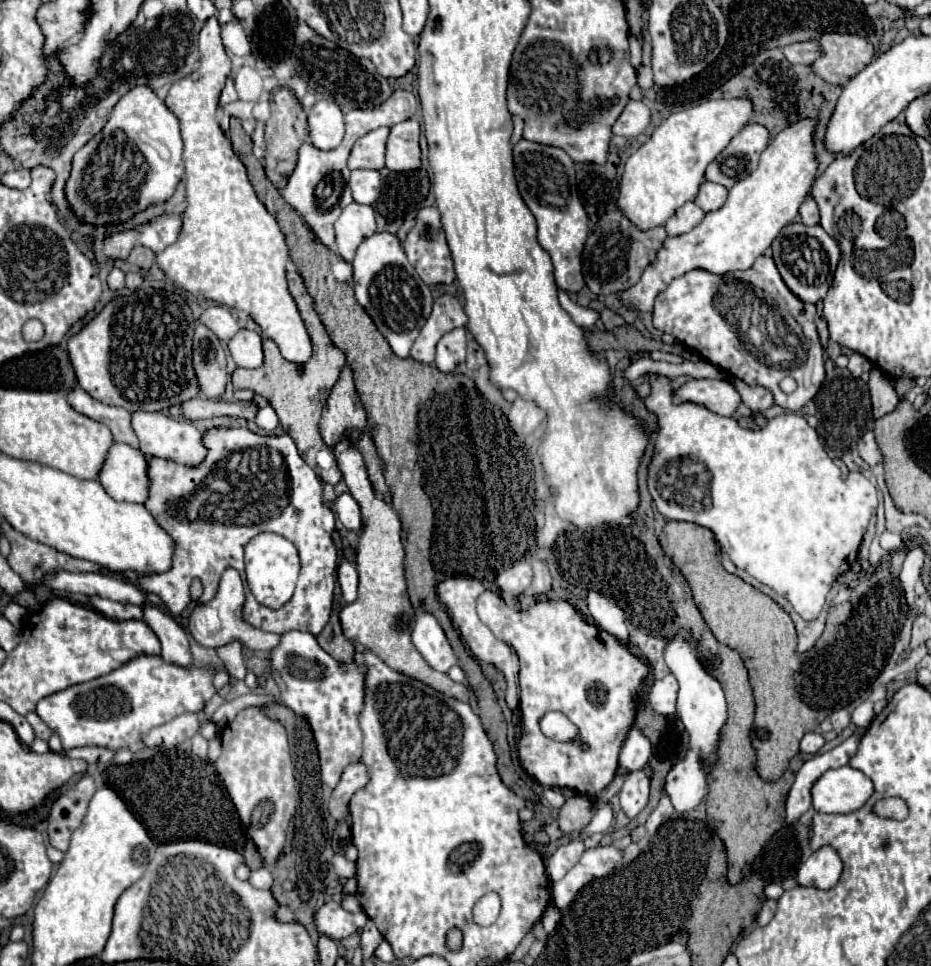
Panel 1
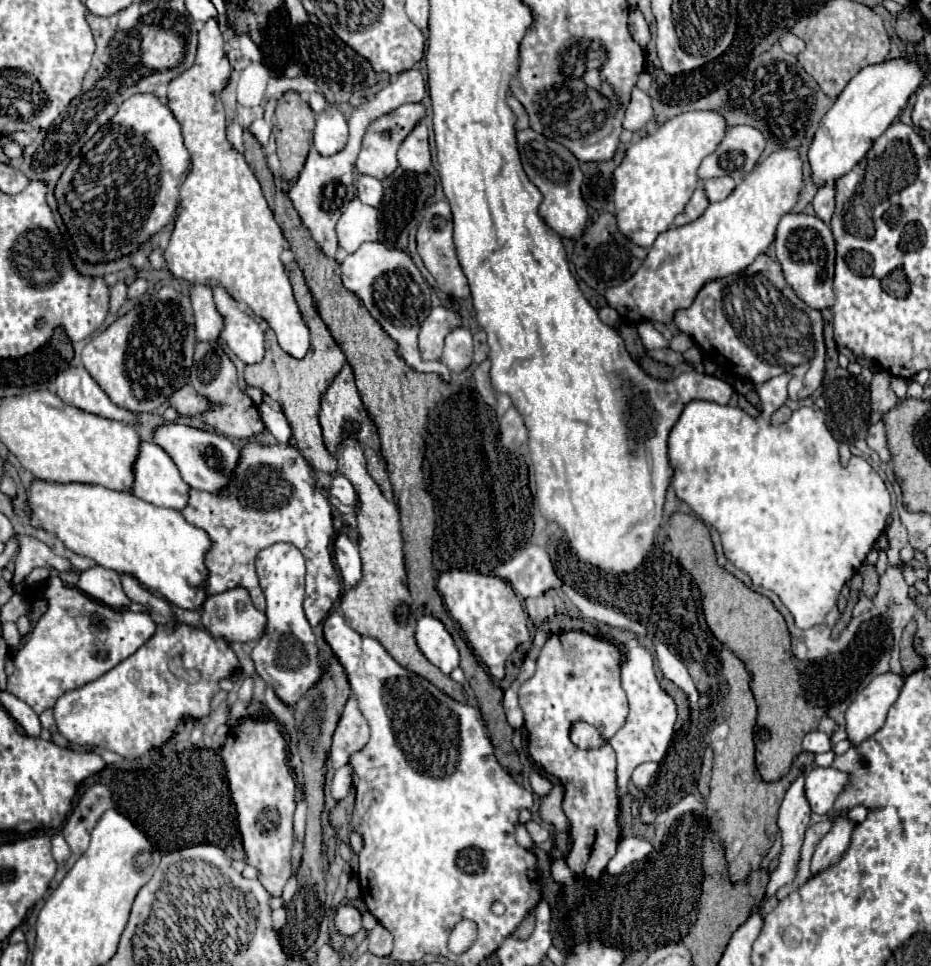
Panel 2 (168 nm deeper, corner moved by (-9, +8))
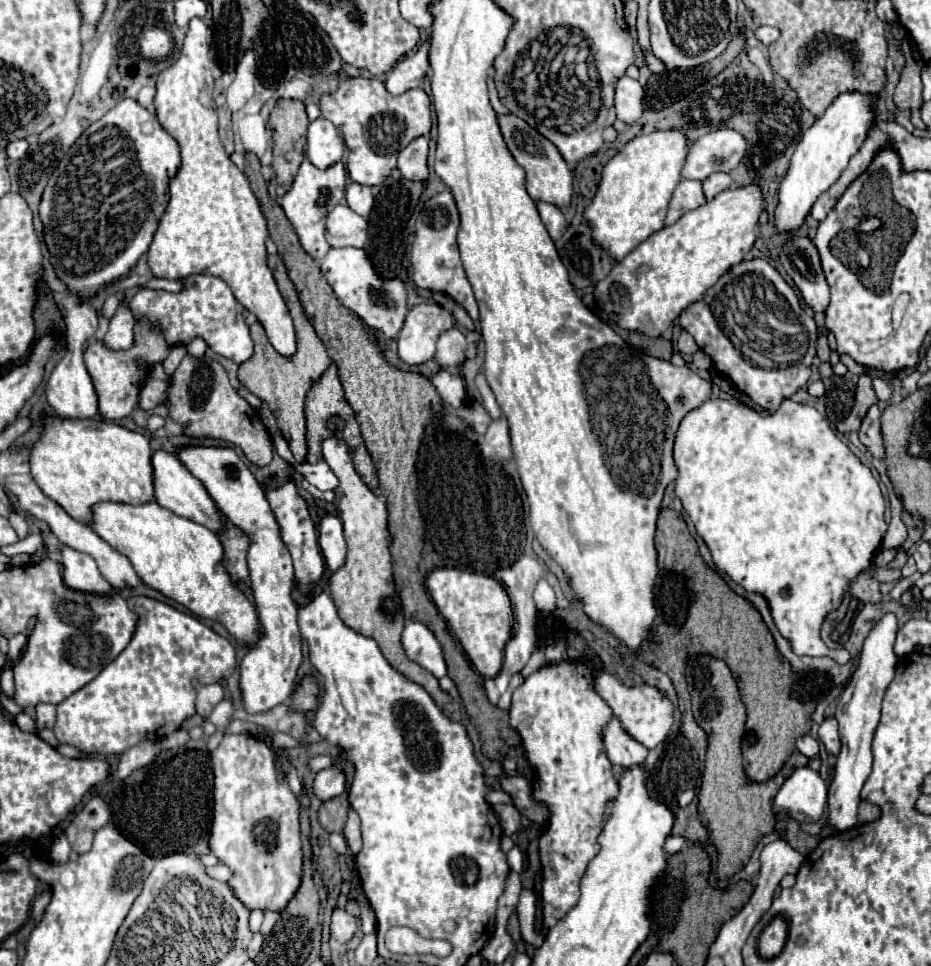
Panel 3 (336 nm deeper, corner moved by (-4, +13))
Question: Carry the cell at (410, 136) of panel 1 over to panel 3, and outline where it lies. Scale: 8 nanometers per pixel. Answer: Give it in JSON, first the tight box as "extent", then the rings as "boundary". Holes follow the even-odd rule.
{"extent":[397,136,429,180],"boundary":[[[419,136],[415,140],[411,140],[401,152],[399,152],[399,160],[397,160],[397,168],[401,170],[401,174],[409,180],[427,180],[427,144],[429,138],[427,136]]]}

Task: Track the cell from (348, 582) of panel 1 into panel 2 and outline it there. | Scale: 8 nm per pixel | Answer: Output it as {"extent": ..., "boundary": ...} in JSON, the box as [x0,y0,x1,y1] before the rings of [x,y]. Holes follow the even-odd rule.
{"extent":[332,533,362,587],"boundary":[[[338,533],[334,537],[332,549],[334,549],[334,559],[338,563],[344,587],[354,587],[362,577],[362,567],[360,567],[362,563],[360,563],[360,555],[358,555],[358,545],[352,543],[348,539],[348,535]]]}

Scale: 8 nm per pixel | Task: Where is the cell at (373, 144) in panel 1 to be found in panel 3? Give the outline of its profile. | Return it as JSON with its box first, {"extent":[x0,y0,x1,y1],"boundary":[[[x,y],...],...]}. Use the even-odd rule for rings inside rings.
{"extent":[321,78,431,186],"boundary":[[[347,78],[337,92],[321,96],[321,112],[329,118],[345,138],[349,148],[347,170],[353,182],[365,186],[383,184],[397,162],[397,154],[413,138],[431,130],[431,102],[423,90],[409,90],[401,96],[391,96],[381,80]]]}

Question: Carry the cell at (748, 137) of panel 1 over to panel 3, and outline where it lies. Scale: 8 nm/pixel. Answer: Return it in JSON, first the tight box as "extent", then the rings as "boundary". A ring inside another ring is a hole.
{"extent":[681,128,747,180],"boundary":[[[717,128],[689,146],[681,176],[705,180],[713,172],[731,172],[743,160],[747,140],[733,128]]]}

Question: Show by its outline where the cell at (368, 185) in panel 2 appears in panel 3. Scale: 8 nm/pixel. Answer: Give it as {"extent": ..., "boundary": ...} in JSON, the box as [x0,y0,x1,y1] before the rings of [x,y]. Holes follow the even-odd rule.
{"extent":[345,182,373,216],"boundary":[[[353,182],[353,184],[349,184],[345,198],[347,198],[347,206],[351,210],[355,210],[361,216],[369,216],[371,208],[373,208],[373,192],[369,186]]]}

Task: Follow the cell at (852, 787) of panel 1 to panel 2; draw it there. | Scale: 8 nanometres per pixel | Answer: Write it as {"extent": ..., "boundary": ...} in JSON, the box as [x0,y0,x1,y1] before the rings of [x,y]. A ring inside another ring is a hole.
{"extent":[804,767,848,815],"boundary":[[[814,767],[806,773],[806,787],[804,795],[810,803],[812,813],[816,815],[828,815],[832,811],[832,805],[844,785],[848,783],[848,775],[842,771],[836,771],[832,767]]]}

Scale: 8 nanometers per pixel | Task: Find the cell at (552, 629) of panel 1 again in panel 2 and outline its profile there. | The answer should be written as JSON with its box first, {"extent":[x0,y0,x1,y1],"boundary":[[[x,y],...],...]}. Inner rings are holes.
{"extent":[520,631,628,887],"boundary":[[[566,631],[560,635],[552,635],[536,661],[538,669],[532,679],[522,683],[520,687],[520,707],[524,711],[524,727],[528,731],[528,753],[530,757],[544,767],[546,773],[556,775],[564,787],[564,803],[562,809],[570,821],[570,837],[568,837],[568,853],[566,865],[574,871],[574,877],[584,879],[590,887],[600,883],[600,877],[606,869],[606,863],[614,857],[620,839],[620,801],[618,801],[618,785],[616,785],[616,755],[614,749],[606,743],[596,749],[580,749],[570,741],[570,729],[574,723],[584,721],[600,731],[602,737],[612,739],[614,733],[624,725],[628,715],[626,693],[620,687],[620,651],[616,645],[586,635],[582,631]]]}

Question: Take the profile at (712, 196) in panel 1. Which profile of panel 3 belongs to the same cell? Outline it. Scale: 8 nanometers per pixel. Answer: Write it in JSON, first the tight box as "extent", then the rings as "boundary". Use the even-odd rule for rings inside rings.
{"extent":[703,172,733,200],"boundary":[[[715,172],[703,180],[703,192],[705,192],[707,200],[711,200],[715,194],[719,194],[721,190],[727,190],[731,186],[733,186],[733,178],[725,172]]]}

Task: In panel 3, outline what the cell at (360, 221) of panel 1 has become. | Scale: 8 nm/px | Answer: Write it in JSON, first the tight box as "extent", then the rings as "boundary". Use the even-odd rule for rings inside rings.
{"extent":[327,204,367,248],"boundary":[[[339,204],[327,214],[327,242],[333,248],[363,246],[367,238],[367,220],[347,204]]]}

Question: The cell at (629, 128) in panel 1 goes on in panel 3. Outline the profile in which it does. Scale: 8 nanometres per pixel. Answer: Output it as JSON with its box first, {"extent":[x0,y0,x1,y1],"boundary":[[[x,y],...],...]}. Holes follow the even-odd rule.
{"extent":[615,76,643,124],"boundary":[[[623,76],[617,82],[615,88],[615,110],[617,110],[617,118],[623,120],[625,124],[633,124],[641,118],[643,114],[643,86],[629,78]]]}

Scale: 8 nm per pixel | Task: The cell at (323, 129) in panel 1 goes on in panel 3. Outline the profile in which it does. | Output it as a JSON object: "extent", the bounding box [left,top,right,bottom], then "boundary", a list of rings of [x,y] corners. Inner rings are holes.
{"extent":[307,116,345,168],"boundary":[[[319,116],[315,122],[309,124],[307,158],[317,168],[327,168],[333,162],[341,160],[343,152],[345,152],[345,142],[337,126],[333,126],[333,122]]]}

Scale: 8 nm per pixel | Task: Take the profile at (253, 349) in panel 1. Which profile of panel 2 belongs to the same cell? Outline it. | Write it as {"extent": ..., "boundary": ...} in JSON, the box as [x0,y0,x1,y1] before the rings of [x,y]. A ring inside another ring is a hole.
{"extent":[214,287,264,365],"boundary":[[[214,287],[214,305],[224,319],[224,327],[220,331],[222,341],[234,351],[234,355],[246,365],[258,363],[264,357],[264,331],[260,325],[246,315],[238,303],[230,297],[230,293],[222,287]]]}

